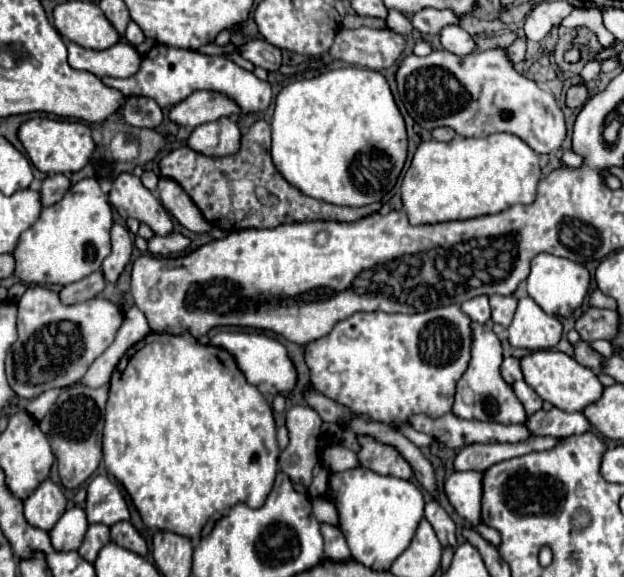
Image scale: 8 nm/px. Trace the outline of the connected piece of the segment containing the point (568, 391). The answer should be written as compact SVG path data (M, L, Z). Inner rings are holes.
M537 350L521 358L521 370L525 382L547 402L565 410L565 412L581 412L593 400L597 400L603 392L603 384L595 376L593 370L581 366L575 358L559 352L559 350Z

